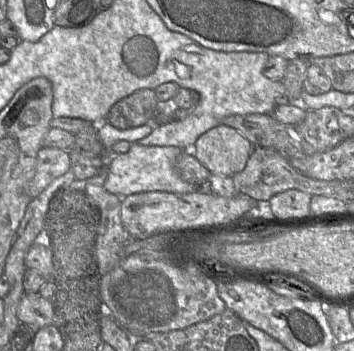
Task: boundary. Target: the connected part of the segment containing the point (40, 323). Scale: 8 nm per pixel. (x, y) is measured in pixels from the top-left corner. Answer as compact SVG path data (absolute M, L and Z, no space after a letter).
M24 294L17 308L17 318L37 332L54 323L53 303L39 294Z

